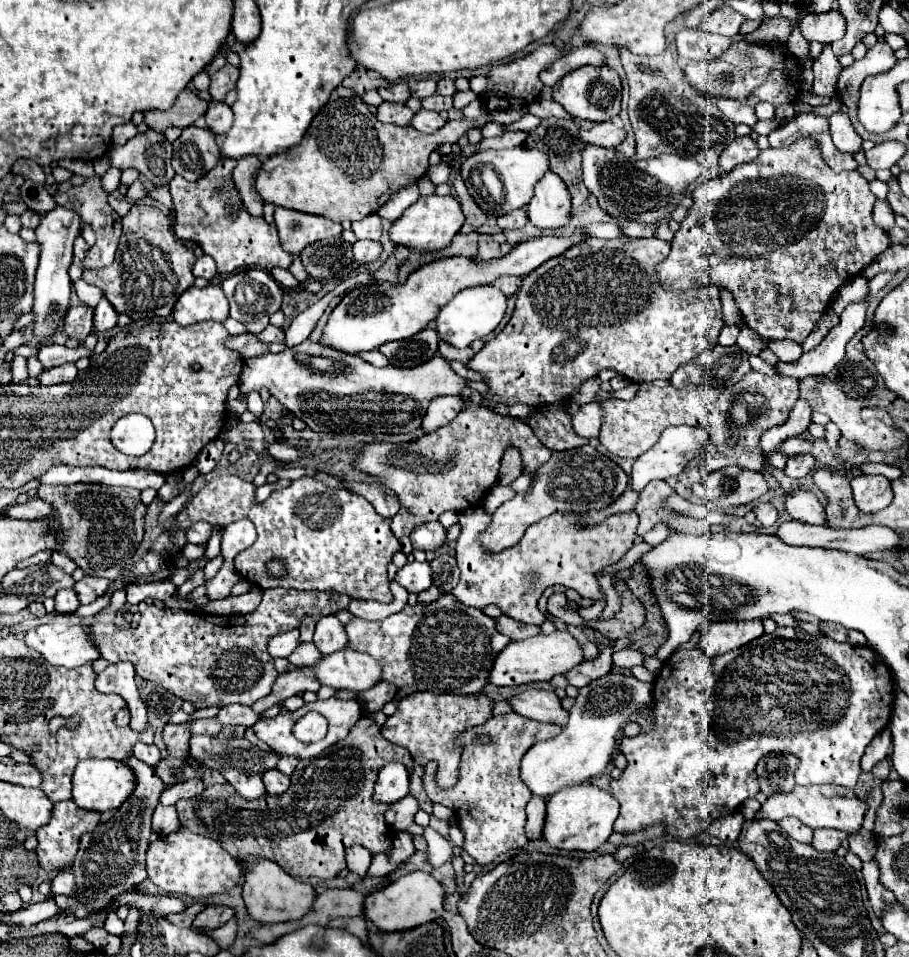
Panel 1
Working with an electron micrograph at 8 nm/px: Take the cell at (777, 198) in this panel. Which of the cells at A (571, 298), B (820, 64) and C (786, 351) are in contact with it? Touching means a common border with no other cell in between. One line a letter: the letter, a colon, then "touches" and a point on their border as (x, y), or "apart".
A: touches (681, 290)
B: apart
C: touches (785, 338)

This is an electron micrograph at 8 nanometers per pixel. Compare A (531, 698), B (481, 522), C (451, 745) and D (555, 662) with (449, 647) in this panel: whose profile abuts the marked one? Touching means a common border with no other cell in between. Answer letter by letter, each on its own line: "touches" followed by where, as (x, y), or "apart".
A: apart
B: touches (462, 603)
C: touches (449, 692)
D: touches (493, 661)

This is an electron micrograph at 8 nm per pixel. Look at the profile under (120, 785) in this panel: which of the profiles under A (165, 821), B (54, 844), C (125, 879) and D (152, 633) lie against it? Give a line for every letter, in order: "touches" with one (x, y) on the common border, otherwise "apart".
A: apart
B: touches (83, 808)
C: touches (135, 783)
D: apart

